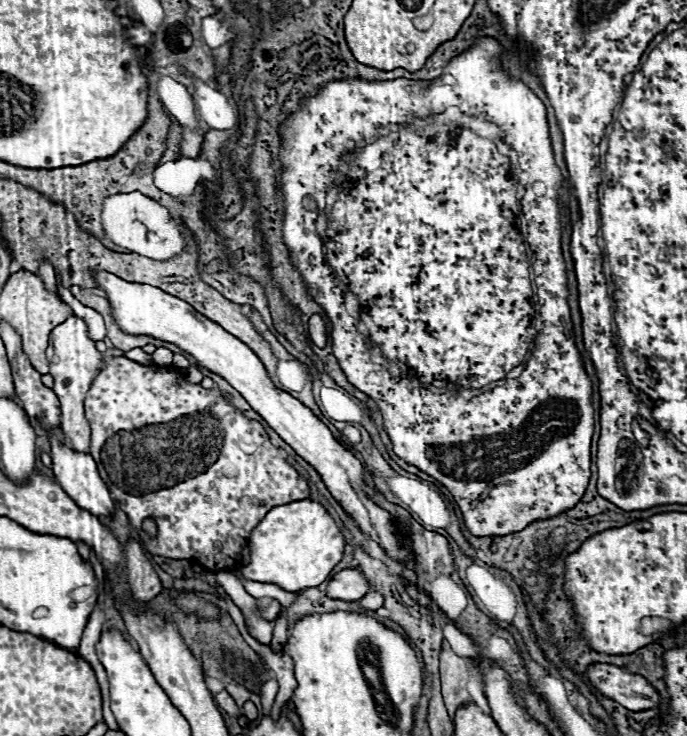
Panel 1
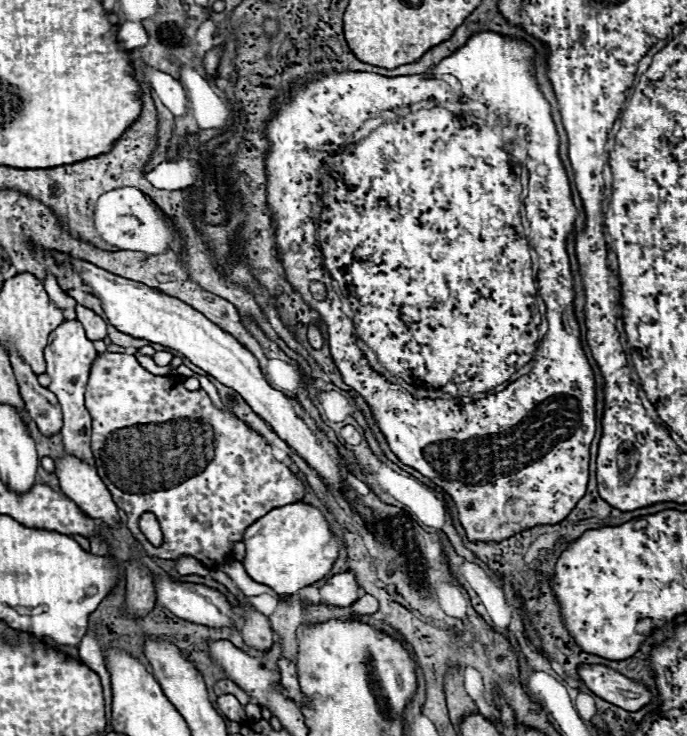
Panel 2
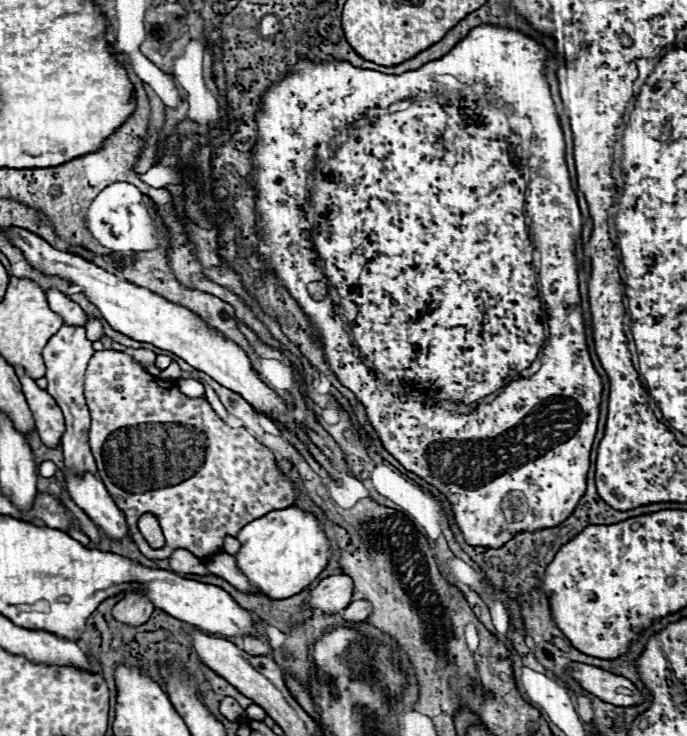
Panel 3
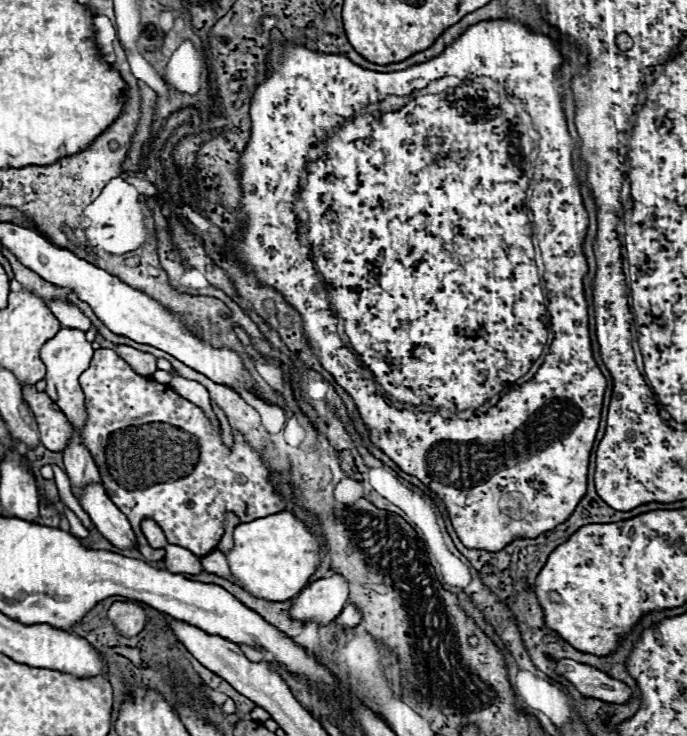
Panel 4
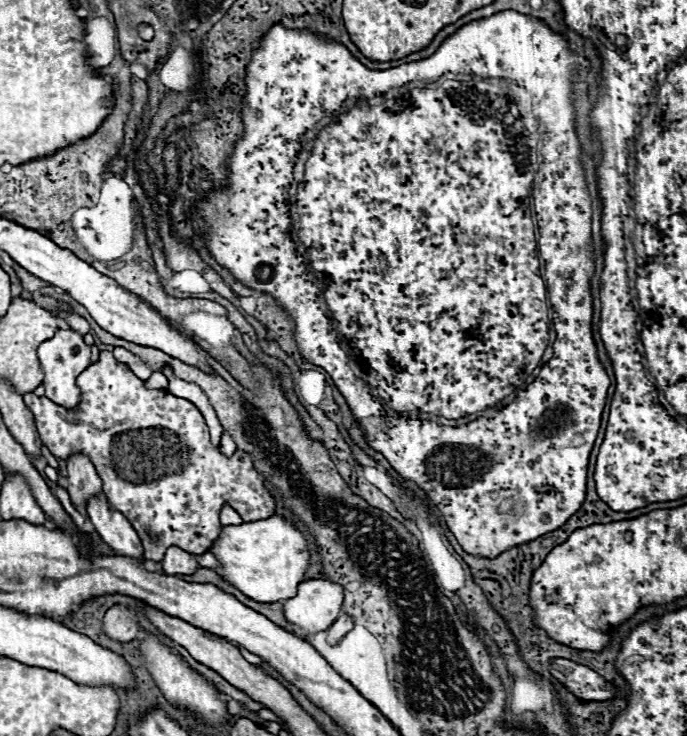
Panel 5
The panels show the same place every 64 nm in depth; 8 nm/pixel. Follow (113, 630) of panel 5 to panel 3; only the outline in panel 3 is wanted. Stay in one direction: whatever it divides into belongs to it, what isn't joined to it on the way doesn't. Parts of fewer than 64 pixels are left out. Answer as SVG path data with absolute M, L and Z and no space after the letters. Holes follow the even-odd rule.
M128 592L124 600L120 600L112 608L114 620L128 626L142 626L150 618L152 612L154 612L152 602L144 594L136 594L136 592Z

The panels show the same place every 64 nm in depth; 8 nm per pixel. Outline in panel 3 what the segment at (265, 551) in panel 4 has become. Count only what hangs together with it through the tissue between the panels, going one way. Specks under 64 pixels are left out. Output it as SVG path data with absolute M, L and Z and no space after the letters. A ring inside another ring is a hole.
M296 506L274 510L258 520L252 520L240 528L236 538L240 542L240 550L234 556L238 570L254 588L258 588L260 594L274 600L286 600L302 592L326 568L330 558L328 538L320 522Z

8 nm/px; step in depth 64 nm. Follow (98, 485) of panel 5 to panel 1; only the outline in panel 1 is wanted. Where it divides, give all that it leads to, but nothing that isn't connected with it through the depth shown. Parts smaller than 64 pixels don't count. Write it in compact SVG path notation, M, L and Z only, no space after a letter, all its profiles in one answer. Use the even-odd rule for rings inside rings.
M70 316L66 322L58 324L52 330L50 338L52 338L52 350L54 350L54 356L48 360L50 374L54 378L52 390L60 398L62 432L66 436L66 444L76 452L90 454L90 424L84 416L84 398L86 398L86 392L88 392L92 380L96 378L96 374L104 366L104 356L96 350L94 340L88 338L86 324L76 316Z

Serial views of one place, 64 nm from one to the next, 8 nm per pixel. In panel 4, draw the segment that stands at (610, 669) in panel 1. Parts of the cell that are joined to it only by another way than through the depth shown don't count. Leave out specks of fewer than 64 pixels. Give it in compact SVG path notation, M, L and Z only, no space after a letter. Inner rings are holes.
M564 658L558 660L554 672L572 682L574 688L586 698L596 698L614 704L624 704L632 698L632 690L624 682L618 682L588 664Z

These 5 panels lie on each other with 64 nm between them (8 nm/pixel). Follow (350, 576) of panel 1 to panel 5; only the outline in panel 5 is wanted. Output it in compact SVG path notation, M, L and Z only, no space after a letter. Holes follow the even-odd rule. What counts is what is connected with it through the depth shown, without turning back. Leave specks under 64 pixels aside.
M304 580L298 594L284 602L284 616L308 636L328 630L340 614L344 590L330 580Z

